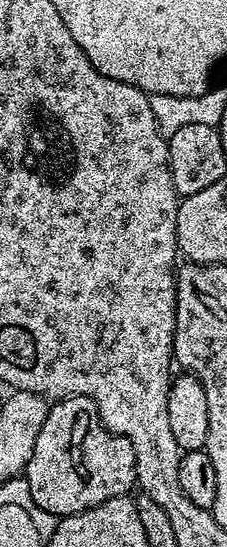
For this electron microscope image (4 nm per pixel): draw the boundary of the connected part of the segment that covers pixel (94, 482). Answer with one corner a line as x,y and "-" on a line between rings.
78,397
52,402
45,425
41,425
41,433
37,433
37,445
33,445
33,457
29,457
25,472
33,501
37,501
37,505
49,514
62,517
88,511
105,501
116,499
118,495
127,495
130,487
136,486
134,462
127,461
119,471
119,479
115,479
114,473
107,471
107,459
103,456
107,451
106,439
109,439
109,432
94,403

